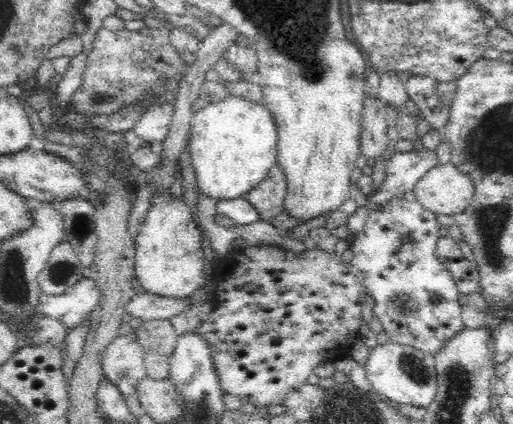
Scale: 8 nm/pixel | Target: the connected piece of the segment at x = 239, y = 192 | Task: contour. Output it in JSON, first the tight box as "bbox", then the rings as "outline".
{"bbox":[188,93,279,203],"outline":[[[230,93],[220,102],[207,104],[194,115],[188,145],[193,170],[197,175],[195,178],[197,187],[205,197],[216,200],[217,203],[221,200],[244,198],[269,176],[270,168],[277,162],[279,140],[277,125],[262,103],[233,96]]]}

